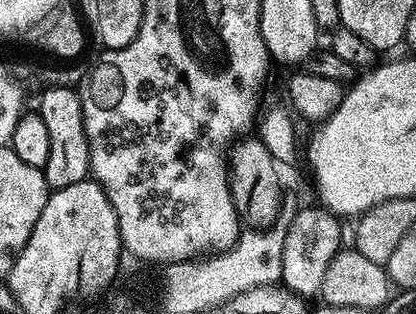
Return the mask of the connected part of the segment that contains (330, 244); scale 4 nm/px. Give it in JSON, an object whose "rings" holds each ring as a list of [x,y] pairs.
{"rings":[[[319,207],[298,209],[284,239],[283,274],[281,283],[286,291],[299,298],[317,297],[322,290],[324,270],[328,270],[328,262],[343,247],[342,228],[339,219],[333,213],[326,213]]]}

